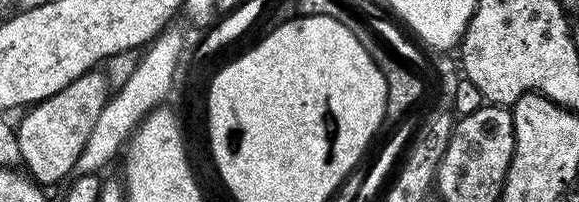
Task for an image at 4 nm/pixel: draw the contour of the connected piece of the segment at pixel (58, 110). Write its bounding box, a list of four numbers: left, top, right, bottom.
[17,70,109,186]

